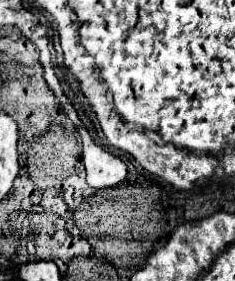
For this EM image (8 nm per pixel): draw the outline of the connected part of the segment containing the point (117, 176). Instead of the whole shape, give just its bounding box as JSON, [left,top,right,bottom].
[80,126,128,190]

